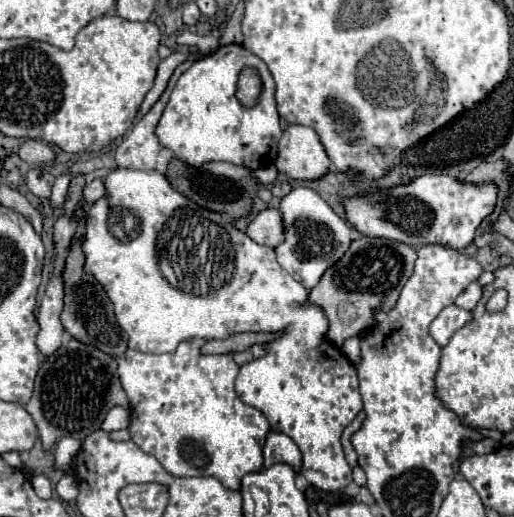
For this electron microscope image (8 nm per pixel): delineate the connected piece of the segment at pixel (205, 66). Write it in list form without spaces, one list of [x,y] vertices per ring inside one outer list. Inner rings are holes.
[[[221,45],[211,55],[193,61],[179,77],[157,125],[157,139],[161,139],[161,145],[193,167],[201,167],[209,161],[227,161],[249,169],[269,167],[277,157],[281,133],[273,77],[267,65],[243,45]],[[243,67],[255,67],[263,81],[259,103],[251,109],[245,109],[235,97],[237,79]]]

